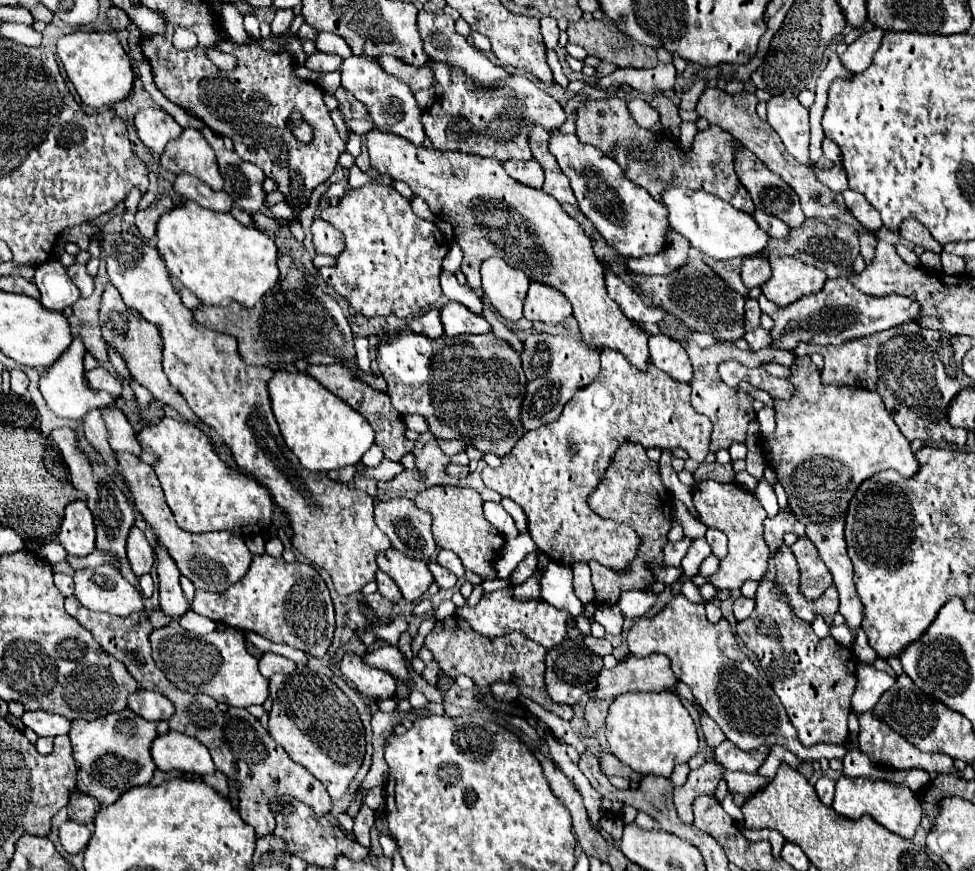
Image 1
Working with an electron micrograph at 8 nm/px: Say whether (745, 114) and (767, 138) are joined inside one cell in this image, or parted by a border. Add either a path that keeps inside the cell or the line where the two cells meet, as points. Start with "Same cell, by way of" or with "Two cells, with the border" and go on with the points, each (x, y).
Same cell, by way of (753, 131)

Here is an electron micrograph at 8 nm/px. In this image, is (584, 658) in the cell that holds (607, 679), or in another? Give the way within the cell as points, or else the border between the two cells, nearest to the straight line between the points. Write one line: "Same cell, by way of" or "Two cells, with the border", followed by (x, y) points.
Two cells, with the border (588, 694), (588, 692), (591, 692), (592, 690), (594, 690), (594, 688), (596, 688), (597, 675), (600, 674), (600, 672), (603, 669)

